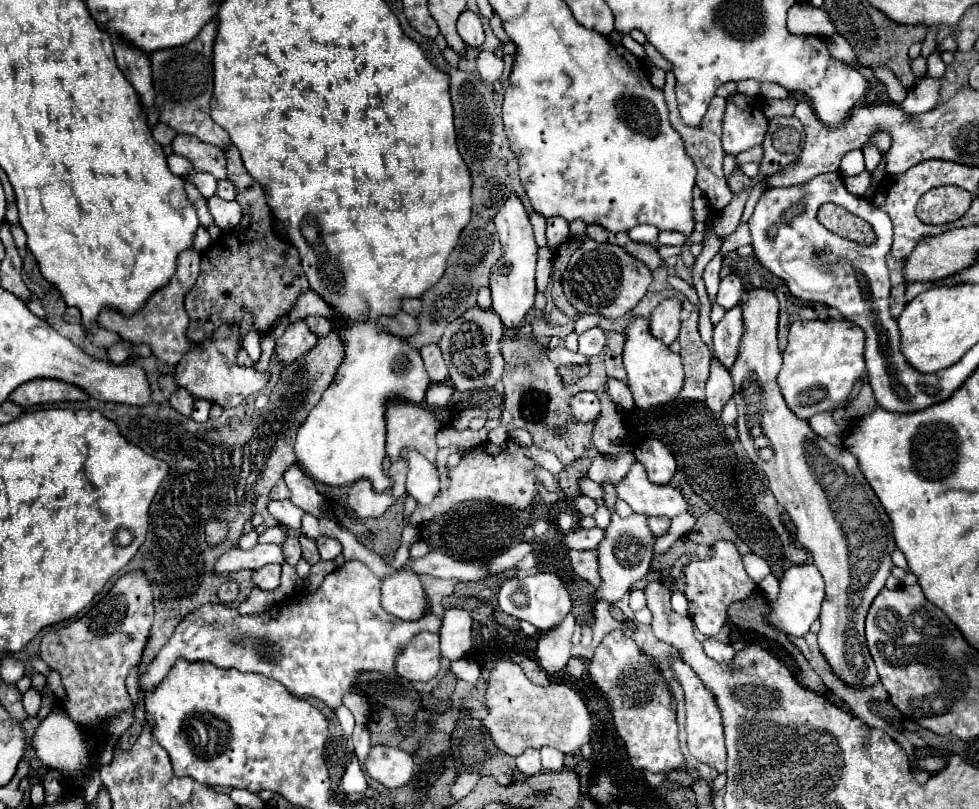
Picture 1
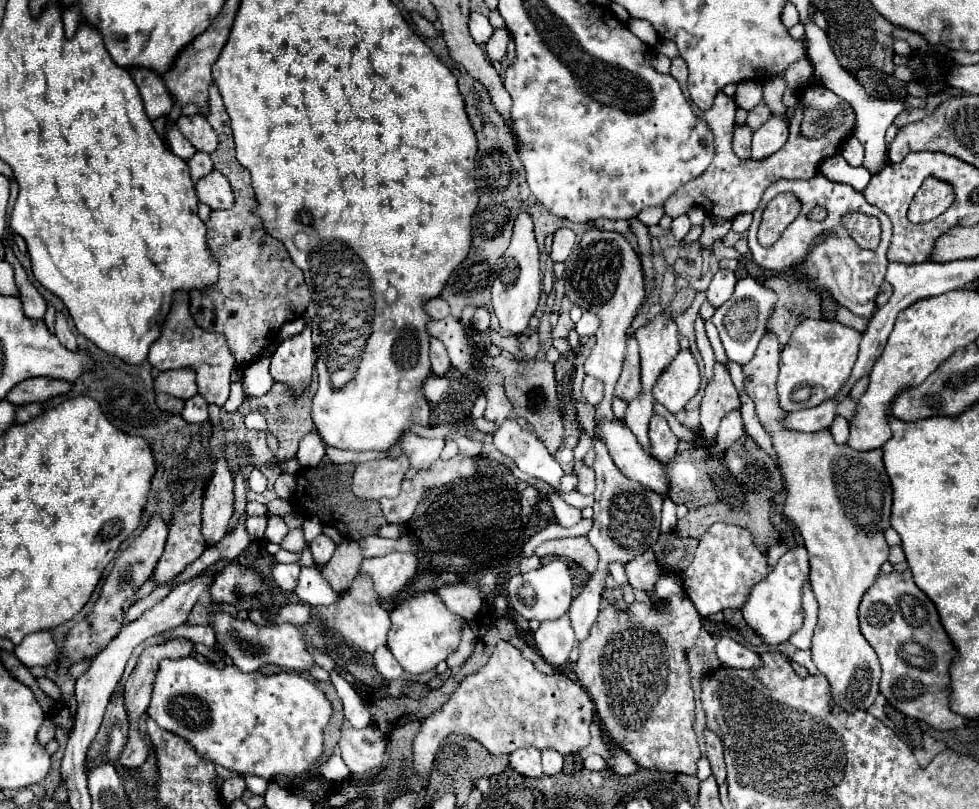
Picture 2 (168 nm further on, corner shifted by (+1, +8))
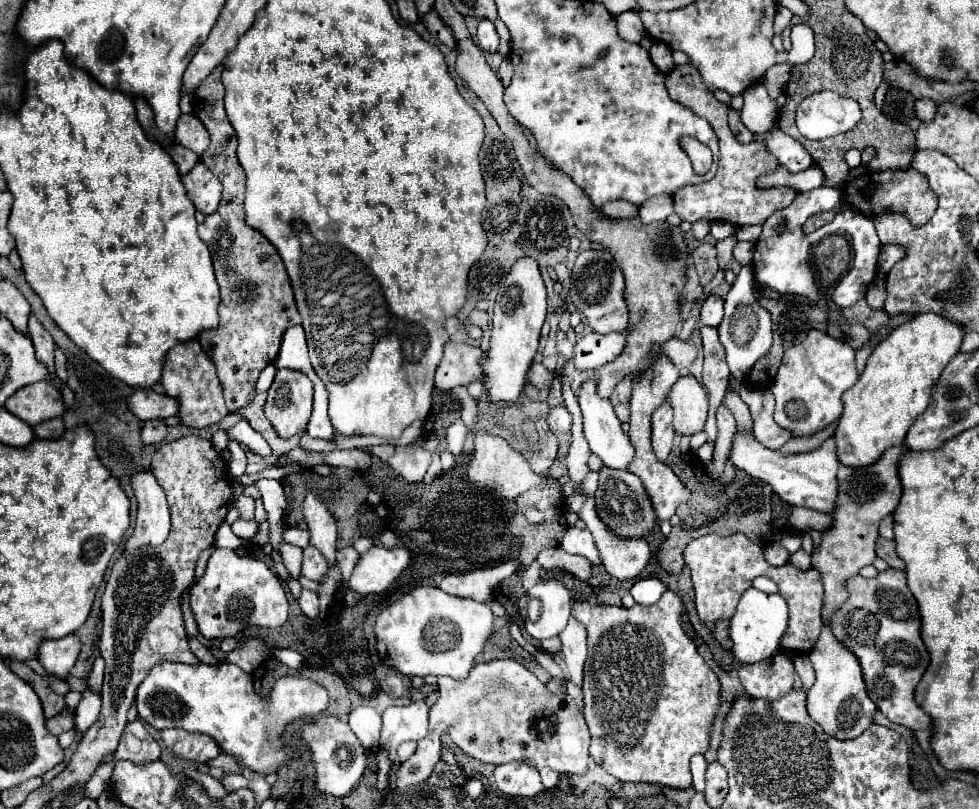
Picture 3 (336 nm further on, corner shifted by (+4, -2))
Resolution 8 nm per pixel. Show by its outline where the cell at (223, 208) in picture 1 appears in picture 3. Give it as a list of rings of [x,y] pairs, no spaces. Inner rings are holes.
[[[198,162],[192,172],[182,176],[182,182],[196,210],[210,216],[218,208],[218,202],[222,196],[222,184],[202,162]]]

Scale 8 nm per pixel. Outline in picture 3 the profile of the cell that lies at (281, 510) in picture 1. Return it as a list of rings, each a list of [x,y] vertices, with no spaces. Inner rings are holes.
[[[282,542],[282,558],[284,558],[284,564],[288,568],[288,572],[292,574],[292,578],[300,578],[300,562],[302,562],[302,548],[298,546],[292,546],[292,544],[286,544]]]

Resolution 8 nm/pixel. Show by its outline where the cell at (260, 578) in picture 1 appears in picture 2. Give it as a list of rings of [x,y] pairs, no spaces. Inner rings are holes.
[[[275,562],[271,568],[271,576],[273,582],[285,590],[285,592],[293,592],[295,584],[297,584],[297,576],[299,576],[299,566],[297,564],[279,564]]]

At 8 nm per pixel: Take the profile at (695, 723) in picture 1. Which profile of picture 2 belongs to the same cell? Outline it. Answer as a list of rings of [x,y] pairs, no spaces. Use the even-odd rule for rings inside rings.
[[[705,728],[703,732],[705,736],[705,748],[707,748],[707,758],[711,762],[713,768],[713,776],[717,778],[717,784],[725,782],[725,762],[723,762],[723,744],[719,740],[719,736],[715,732],[709,732],[709,728]]]

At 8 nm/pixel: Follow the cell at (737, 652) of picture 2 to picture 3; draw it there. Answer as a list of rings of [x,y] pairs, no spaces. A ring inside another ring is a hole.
[[[776,652],[772,658],[764,662],[738,666],[738,676],[748,696],[776,700],[794,688],[796,672],[792,658],[788,654]]]

